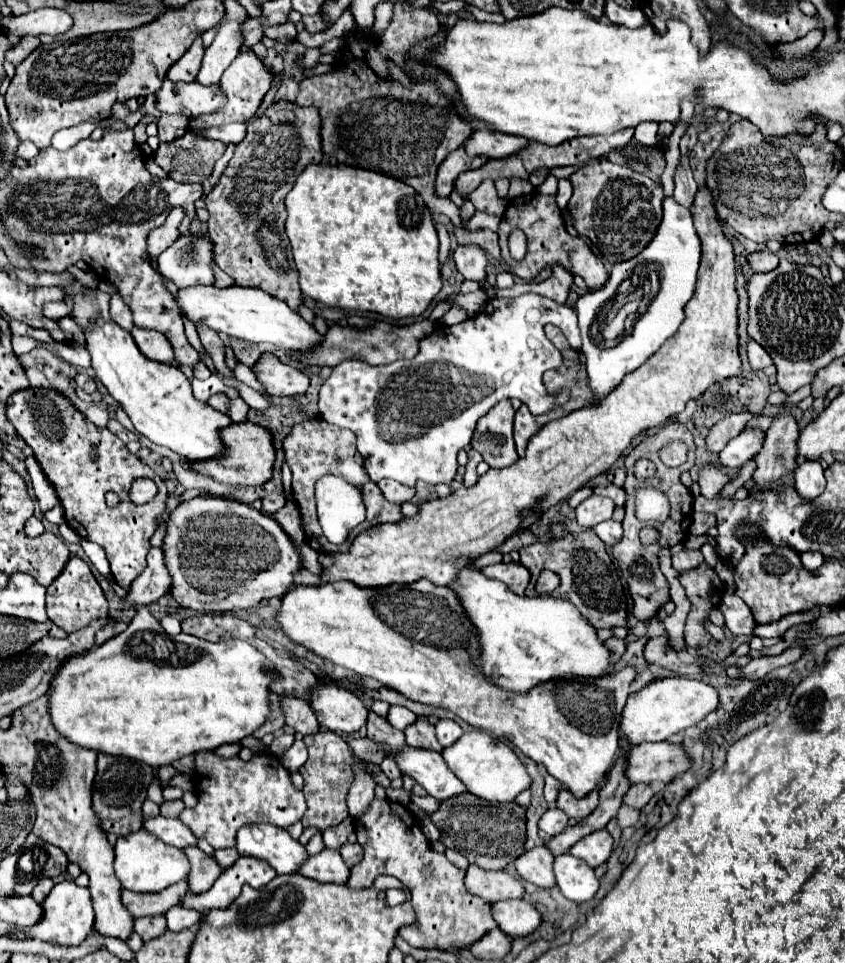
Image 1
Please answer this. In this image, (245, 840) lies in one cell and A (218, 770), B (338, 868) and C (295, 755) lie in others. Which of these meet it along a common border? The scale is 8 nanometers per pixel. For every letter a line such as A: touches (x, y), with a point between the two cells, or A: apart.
A: touches (257, 823)
B: touches (302, 864)
C: apart

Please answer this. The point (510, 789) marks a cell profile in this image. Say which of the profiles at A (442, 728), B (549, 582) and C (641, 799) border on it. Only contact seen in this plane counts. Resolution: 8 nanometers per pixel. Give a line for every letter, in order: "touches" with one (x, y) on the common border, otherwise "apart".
A: touches (454, 742)
B: apart
C: apart

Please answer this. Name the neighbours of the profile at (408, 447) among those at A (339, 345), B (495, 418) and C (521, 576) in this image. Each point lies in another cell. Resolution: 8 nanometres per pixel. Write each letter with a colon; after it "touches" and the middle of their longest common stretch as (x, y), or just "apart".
A: touches (390, 362)
B: touches (486, 414)
C: apart

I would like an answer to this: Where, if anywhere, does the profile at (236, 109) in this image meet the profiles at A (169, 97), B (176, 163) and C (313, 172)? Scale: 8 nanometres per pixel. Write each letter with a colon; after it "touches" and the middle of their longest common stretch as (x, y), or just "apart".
A: touches (216, 108)
B: touches (196, 132)
C: apart

